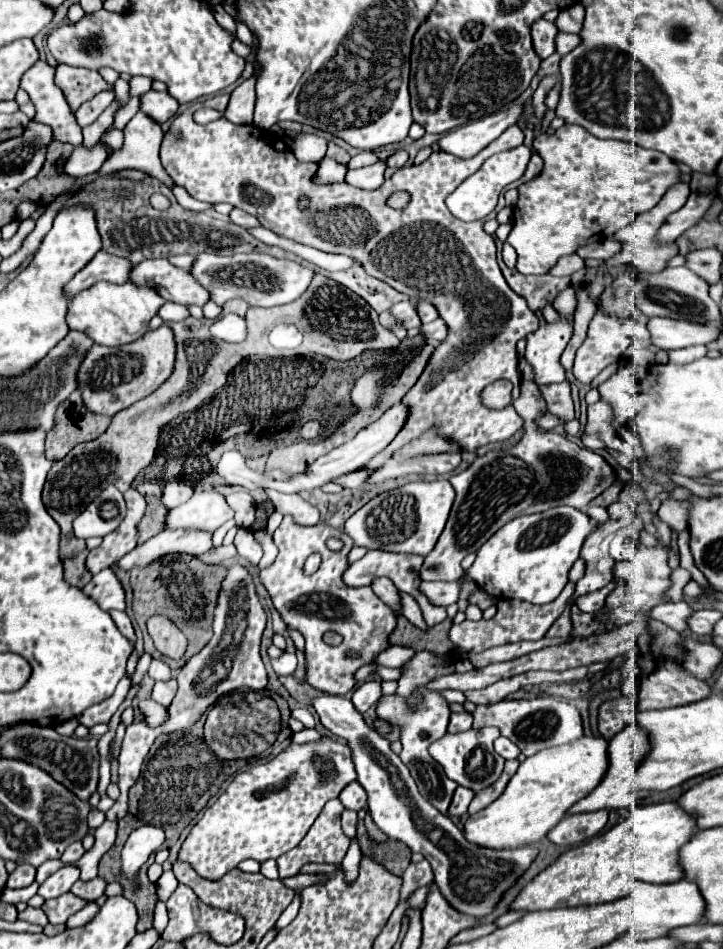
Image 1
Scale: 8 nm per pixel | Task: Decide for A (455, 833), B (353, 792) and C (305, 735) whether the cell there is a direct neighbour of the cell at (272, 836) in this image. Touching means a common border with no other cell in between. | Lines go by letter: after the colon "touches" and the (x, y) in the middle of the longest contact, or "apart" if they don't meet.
A: touches (352, 760)
B: touches (345, 786)
C: touches (307, 742)

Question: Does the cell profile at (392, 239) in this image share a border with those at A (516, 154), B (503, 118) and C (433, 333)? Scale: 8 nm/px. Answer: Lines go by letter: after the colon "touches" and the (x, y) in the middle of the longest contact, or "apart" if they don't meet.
A: touches (465, 179)
B: touches (482, 149)
C: touches (446, 326)

